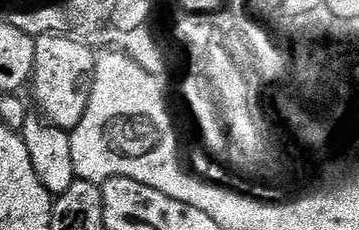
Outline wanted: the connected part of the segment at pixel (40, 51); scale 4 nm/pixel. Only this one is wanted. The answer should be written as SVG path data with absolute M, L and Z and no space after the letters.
M40 35L35 38L32 76L34 99L38 102L39 109L47 115L45 118L55 128L72 129L80 121L80 117L84 117L84 109L90 99L95 58L91 47L63 35Z

